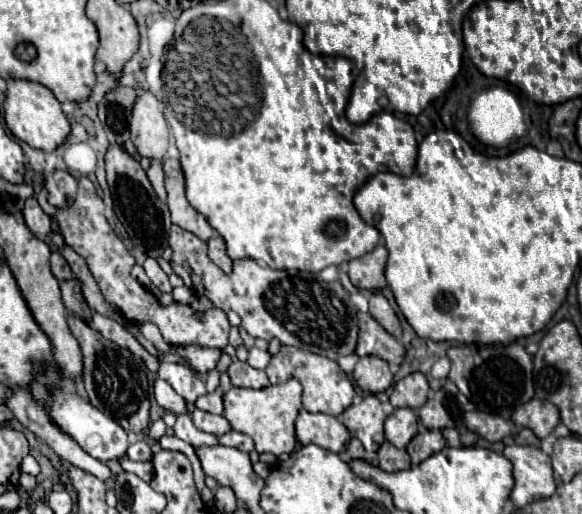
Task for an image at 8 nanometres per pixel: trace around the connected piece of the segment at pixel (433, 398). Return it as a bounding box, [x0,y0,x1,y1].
[417,390,455,430]

